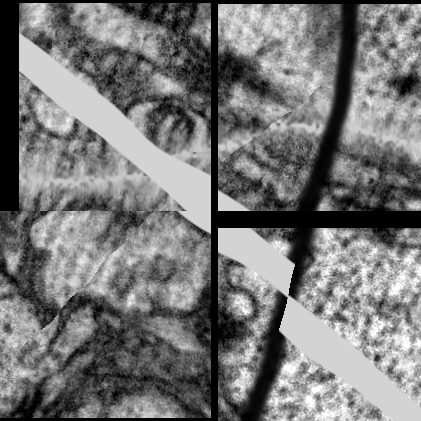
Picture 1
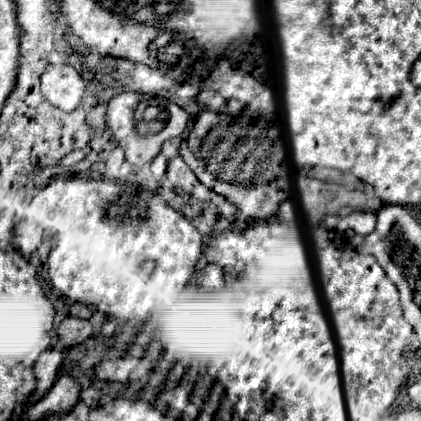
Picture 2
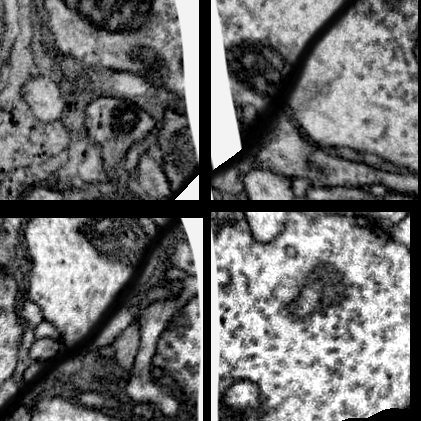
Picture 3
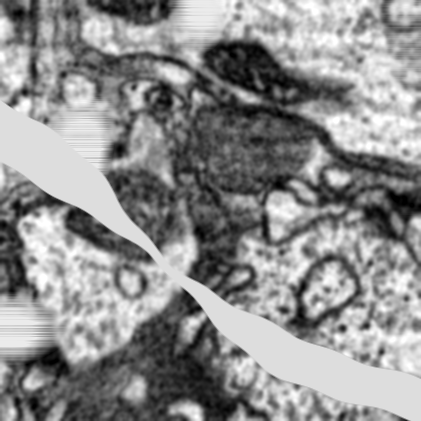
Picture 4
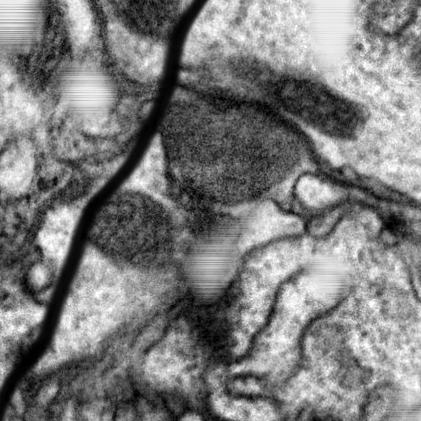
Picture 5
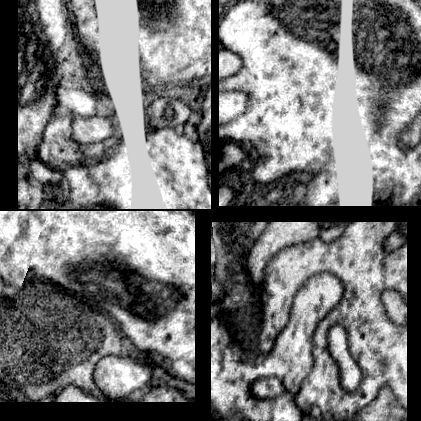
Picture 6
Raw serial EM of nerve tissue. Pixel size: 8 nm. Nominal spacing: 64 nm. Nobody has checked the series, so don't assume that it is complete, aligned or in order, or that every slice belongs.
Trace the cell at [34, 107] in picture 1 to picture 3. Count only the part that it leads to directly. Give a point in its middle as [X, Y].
[43, 95]

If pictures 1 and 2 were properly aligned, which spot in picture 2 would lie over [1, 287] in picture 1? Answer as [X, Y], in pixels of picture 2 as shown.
[17, 272]

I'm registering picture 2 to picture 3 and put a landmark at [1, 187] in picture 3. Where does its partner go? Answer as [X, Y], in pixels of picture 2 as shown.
[16, 183]

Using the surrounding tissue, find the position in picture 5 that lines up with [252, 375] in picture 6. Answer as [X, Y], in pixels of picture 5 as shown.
[225, 372]

